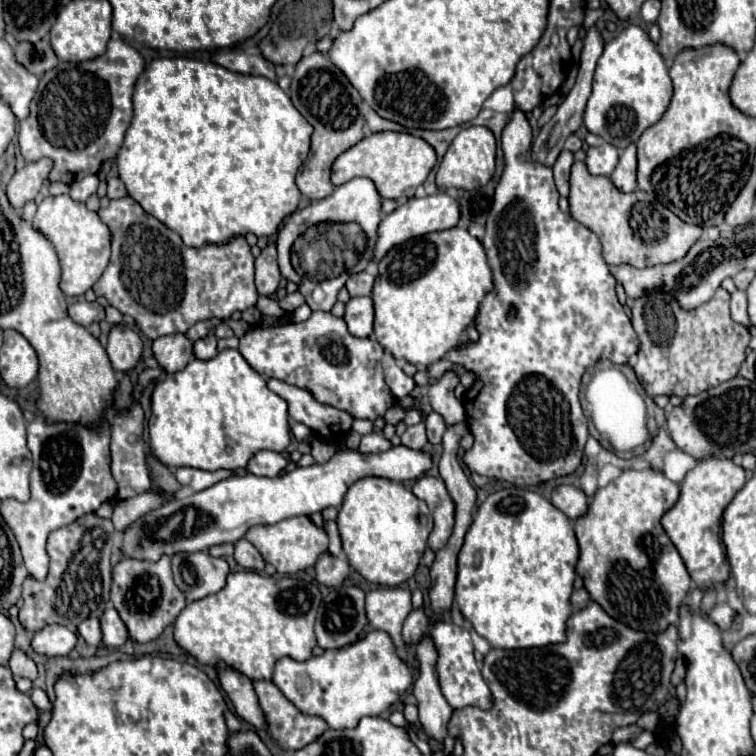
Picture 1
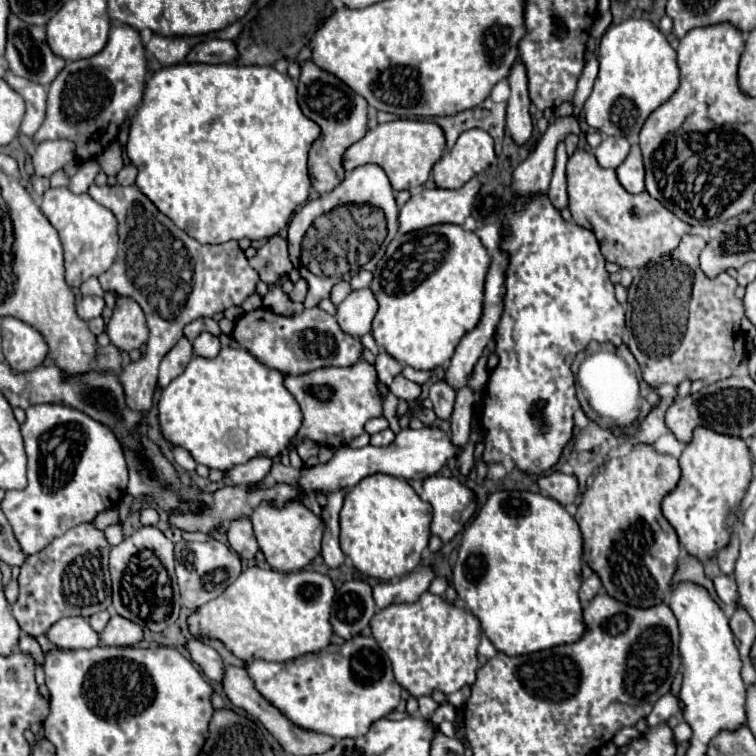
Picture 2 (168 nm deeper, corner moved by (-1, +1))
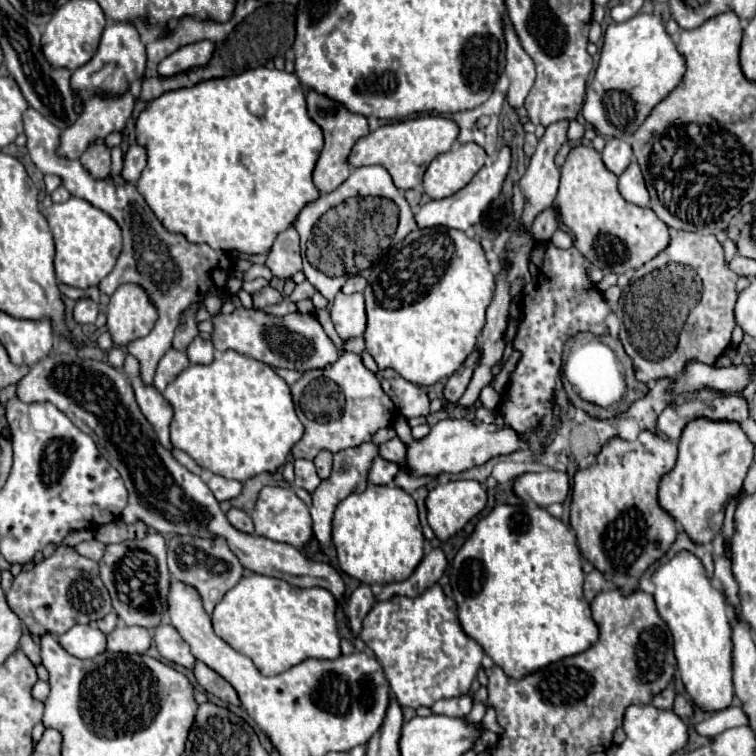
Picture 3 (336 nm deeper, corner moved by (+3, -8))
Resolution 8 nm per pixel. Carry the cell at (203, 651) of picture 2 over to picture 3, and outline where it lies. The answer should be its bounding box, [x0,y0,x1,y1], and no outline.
[154,623,196,669]

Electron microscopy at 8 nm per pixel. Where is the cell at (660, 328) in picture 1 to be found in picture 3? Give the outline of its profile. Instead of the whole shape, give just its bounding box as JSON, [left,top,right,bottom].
[620,233,738,383]

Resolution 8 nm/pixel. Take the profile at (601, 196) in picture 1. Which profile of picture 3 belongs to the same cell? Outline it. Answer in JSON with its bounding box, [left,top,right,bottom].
[554,145,670,275]

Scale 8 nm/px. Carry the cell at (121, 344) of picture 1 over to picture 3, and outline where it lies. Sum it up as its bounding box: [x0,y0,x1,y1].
[106,283,156,345]

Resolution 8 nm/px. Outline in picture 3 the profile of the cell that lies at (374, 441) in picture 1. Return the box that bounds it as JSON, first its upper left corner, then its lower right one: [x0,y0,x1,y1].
[378,437,406,465]

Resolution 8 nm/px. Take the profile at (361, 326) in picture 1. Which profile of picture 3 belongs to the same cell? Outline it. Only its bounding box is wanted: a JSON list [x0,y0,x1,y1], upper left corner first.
[330,291,366,341]

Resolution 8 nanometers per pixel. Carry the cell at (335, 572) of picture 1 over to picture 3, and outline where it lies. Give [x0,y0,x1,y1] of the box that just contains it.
[310,443,376,551]

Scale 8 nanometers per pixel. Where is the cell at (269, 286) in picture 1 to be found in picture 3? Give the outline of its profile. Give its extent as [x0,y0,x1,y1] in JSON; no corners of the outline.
[264,227,302,279]

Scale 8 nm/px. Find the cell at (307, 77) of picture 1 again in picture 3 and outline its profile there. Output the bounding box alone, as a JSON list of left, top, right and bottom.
[306,89,368,195]

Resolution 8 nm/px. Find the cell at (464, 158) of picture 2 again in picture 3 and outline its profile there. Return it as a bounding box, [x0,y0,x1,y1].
[424,143,486,199]

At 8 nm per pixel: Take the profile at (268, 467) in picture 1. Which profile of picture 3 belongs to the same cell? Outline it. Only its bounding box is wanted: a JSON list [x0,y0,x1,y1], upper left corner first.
[208,475,242,501]

